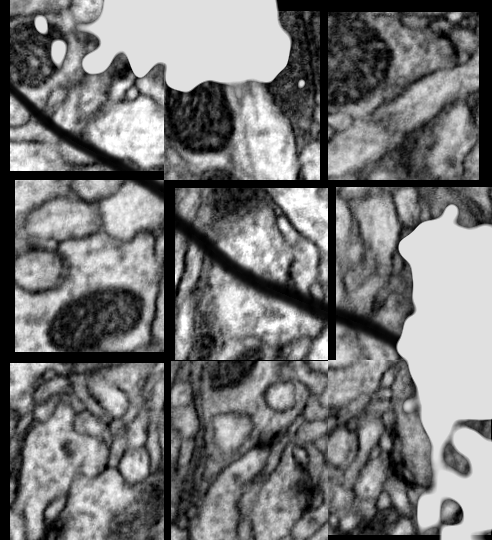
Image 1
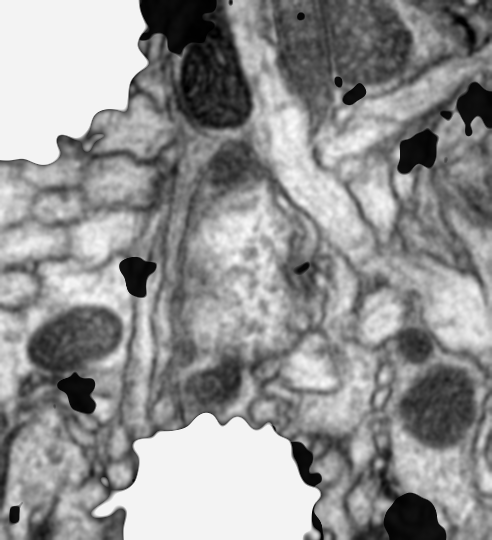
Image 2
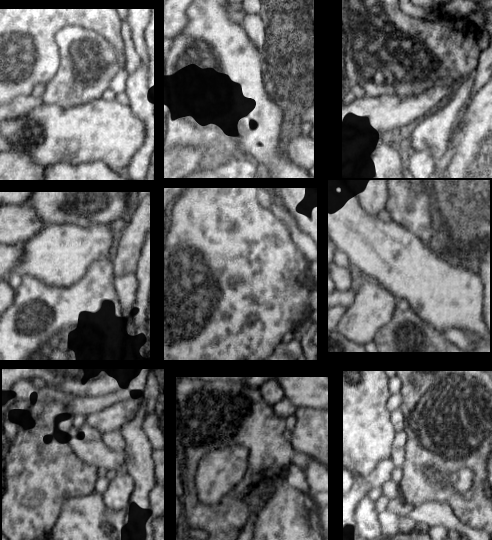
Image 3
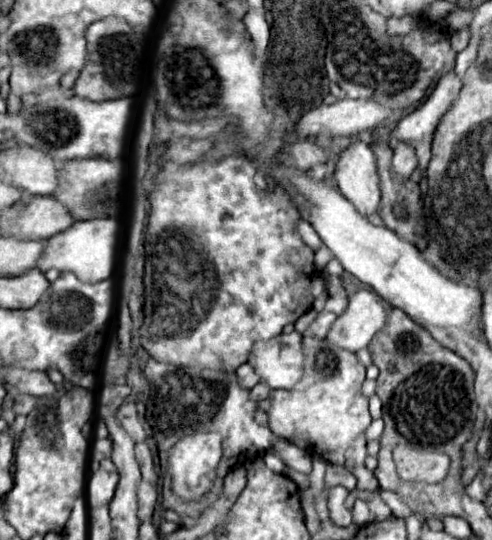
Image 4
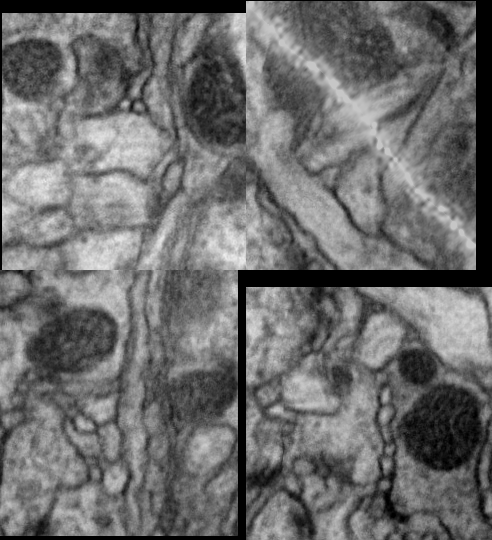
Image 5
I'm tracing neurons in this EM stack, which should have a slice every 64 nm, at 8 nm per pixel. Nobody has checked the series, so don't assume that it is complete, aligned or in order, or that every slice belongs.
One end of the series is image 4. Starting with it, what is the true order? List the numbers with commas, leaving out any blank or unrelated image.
4, 3, 5, 2, 1

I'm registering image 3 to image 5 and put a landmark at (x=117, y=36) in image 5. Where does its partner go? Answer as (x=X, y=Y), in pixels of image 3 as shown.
(x=100, y=27)

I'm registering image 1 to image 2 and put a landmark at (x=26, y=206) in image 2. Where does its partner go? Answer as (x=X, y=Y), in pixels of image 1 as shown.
(x=49, y=184)

